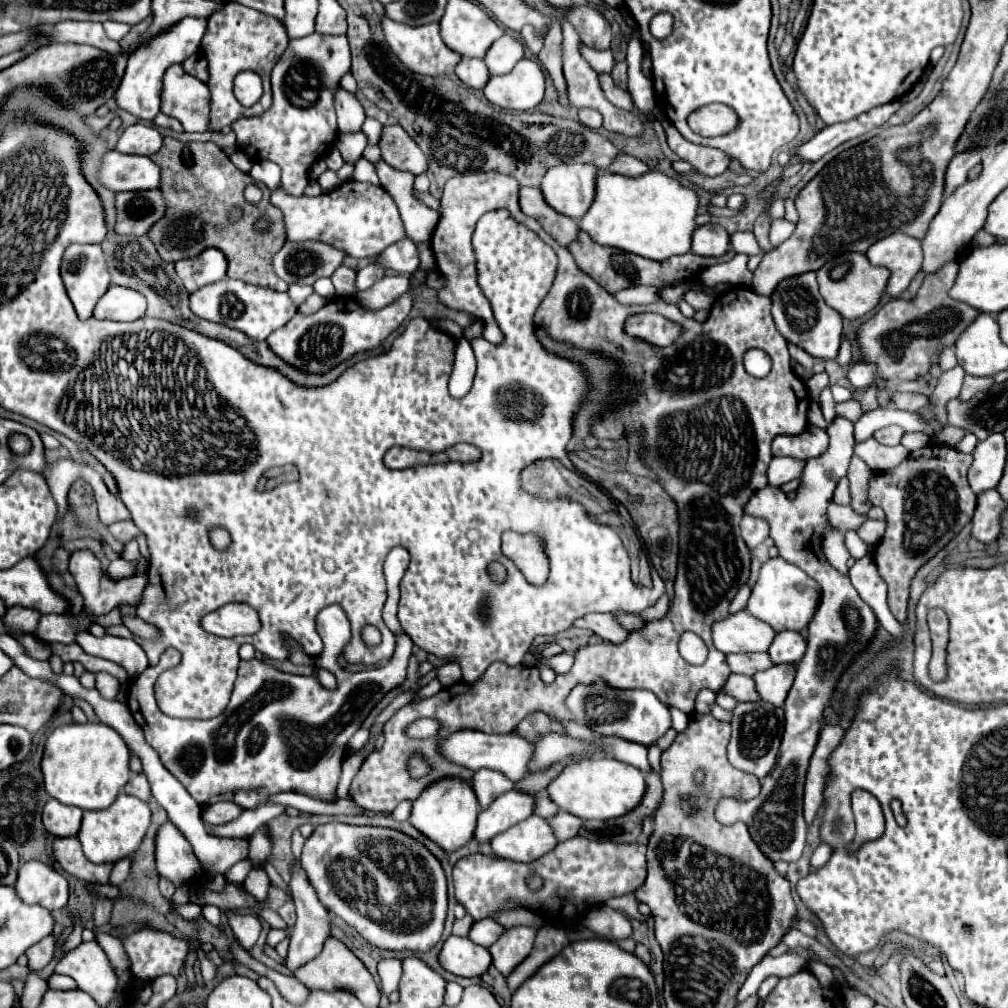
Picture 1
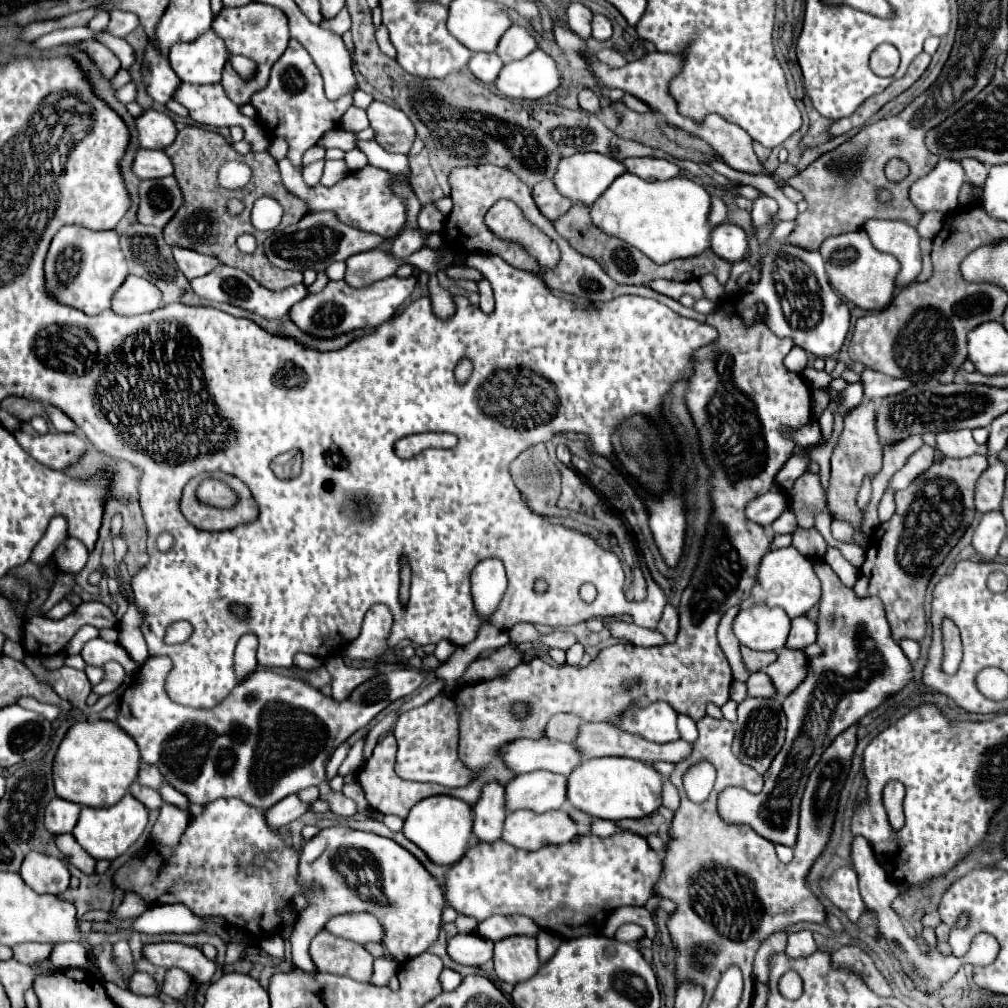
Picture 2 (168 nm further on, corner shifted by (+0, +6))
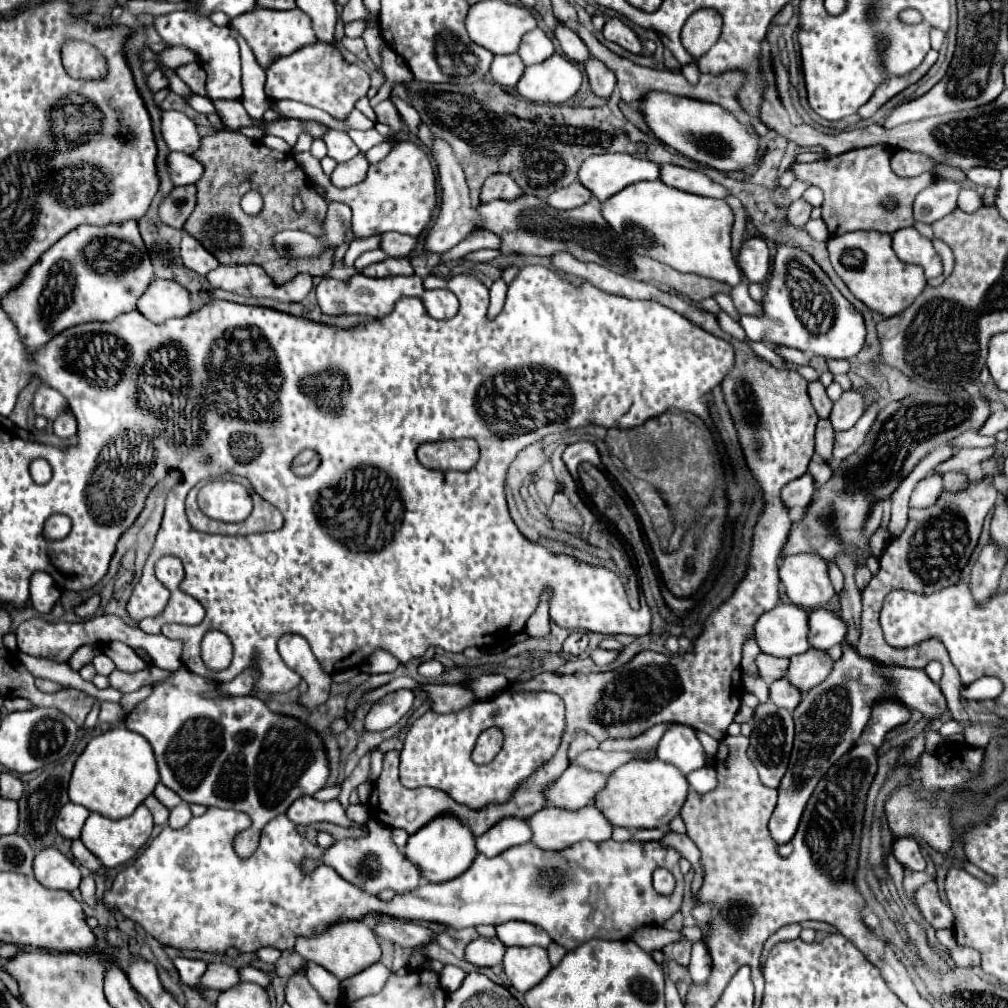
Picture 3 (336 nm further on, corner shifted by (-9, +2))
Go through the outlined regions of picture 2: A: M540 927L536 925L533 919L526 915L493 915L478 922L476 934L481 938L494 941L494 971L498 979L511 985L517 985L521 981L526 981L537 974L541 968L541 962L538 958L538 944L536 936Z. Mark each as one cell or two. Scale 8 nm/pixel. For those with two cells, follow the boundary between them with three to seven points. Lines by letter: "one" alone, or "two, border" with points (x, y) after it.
A: two, border (535, 938), (530, 935), (515, 934), (494, 942)

